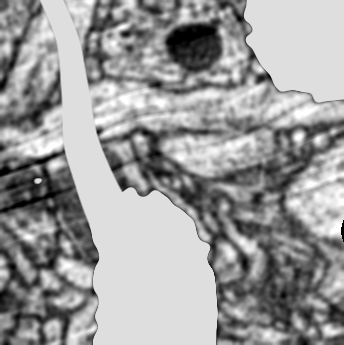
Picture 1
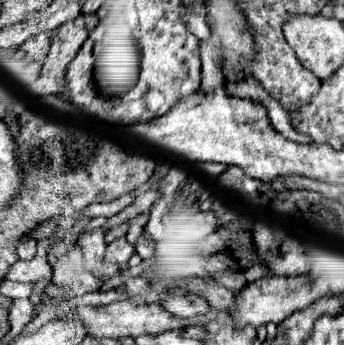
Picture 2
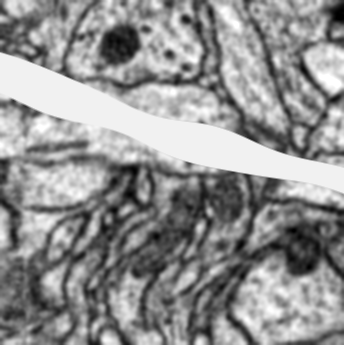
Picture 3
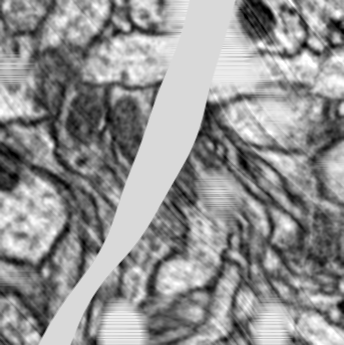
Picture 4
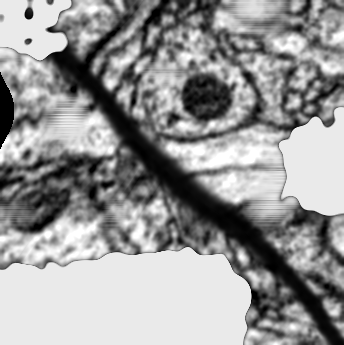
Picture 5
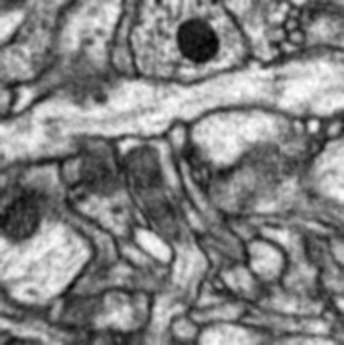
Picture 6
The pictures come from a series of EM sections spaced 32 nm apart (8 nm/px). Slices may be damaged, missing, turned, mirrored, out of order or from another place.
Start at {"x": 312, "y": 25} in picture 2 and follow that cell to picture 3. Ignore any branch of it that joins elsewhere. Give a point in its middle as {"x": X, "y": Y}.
{"x": 335, "y": 68}

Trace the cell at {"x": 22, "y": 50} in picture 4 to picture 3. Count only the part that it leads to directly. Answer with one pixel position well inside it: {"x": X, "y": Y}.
{"x": 301, "y": 134}

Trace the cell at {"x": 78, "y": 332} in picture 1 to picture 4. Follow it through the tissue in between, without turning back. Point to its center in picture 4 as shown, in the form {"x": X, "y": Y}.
{"x": 130, "y": 116}

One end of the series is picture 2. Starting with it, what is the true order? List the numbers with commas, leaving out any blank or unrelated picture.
2, 5, 6, 1, 4, 3

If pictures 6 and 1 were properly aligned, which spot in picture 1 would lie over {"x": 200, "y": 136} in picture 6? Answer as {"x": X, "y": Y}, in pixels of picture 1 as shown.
{"x": 166, "y": 149}

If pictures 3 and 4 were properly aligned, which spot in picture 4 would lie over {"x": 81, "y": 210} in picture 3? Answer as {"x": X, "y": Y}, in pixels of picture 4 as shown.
{"x": 245, "y": 147}

